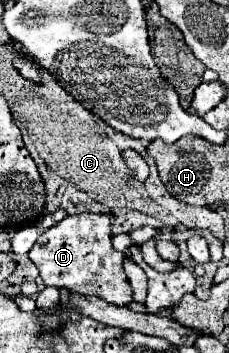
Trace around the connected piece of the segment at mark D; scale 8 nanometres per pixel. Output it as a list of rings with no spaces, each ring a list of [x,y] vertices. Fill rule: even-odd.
[[[104,214],[66,216],[58,226],[52,226],[38,236],[30,258],[40,270],[40,278],[46,287],[66,288],[80,295],[98,296],[118,306],[128,306],[134,300],[130,282],[122,268],[124,254],[112,248],[110,220]]]

